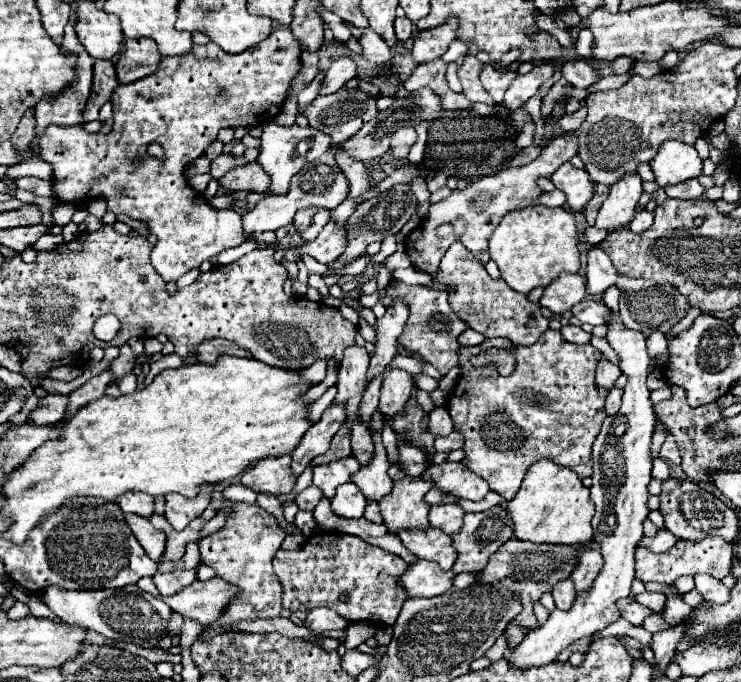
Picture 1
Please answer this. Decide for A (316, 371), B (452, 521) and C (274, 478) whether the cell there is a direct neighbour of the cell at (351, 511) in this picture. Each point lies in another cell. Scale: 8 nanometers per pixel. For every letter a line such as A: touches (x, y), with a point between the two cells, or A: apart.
A: apart
B: apart
C: apart

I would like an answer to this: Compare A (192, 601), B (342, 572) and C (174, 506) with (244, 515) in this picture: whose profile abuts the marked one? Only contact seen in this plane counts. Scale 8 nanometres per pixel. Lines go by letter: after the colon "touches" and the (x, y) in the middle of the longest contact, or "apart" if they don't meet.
A: touches (226, 602)
B: touches (277, 578)
C: touches (209, 494)

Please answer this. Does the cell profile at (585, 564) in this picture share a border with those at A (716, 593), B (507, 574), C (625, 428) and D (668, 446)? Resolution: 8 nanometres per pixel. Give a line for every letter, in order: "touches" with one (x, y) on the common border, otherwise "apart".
A: apart
B: touches (576, 562)
C: touches (600, 568)
D: apart

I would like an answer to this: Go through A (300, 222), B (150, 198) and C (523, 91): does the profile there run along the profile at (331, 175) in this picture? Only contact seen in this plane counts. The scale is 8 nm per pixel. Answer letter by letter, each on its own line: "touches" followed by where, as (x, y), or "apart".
A: touches (301, 209)
B: touches (242, 228)
C: apart

